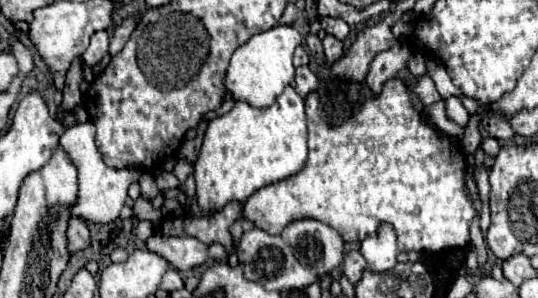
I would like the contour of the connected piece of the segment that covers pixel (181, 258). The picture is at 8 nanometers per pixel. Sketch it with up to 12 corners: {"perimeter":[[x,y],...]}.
{"perimeter":[[195,237],[147,239],[147,249],[177,271],[207,261],[207,245]]}

